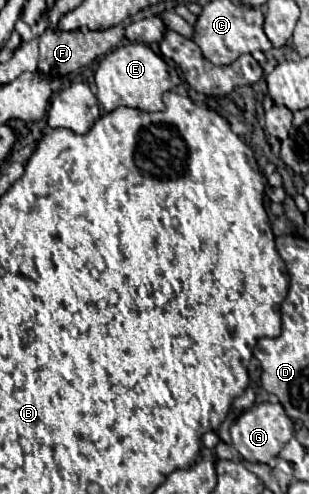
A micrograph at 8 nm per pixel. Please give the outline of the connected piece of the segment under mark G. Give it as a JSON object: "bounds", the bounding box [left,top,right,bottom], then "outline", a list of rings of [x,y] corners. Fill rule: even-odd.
{"bounds":[231,403,293,463],"outline":[[[257,403],[245,413],[241,413],[239,419],[231,425],[233,447],[241,453],[245,461],[251,463],[269,463],[273,457],[277,457],[277,453],[291,437],[293,437],[293,421],[287,417],[281,403]]]}

